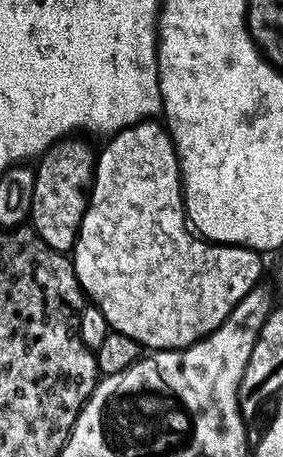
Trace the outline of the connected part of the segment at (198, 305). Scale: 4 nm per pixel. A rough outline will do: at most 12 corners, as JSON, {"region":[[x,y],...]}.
{"region":[[163,122],[96,155],[70,252],[149,352],[217,331],[261,252],[184,214]]}

